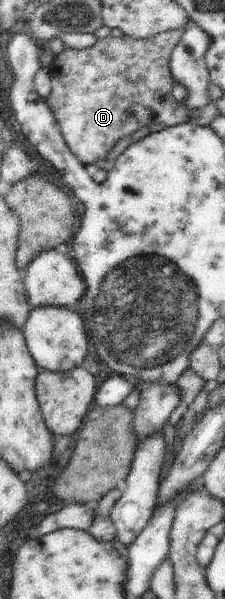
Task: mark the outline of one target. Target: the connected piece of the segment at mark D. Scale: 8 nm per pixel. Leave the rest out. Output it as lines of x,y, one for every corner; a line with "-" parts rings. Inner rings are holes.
188,20
179,29
171,29
142,40
126,35
118,38
111,34
108,38
100,39
99,43
91,49
68,48
55,58
53,61
54,90
48,102
61,122
69,147
90,169
99,159
107,159
121,139
137,131
157,123
168,128
189,122
191,113
185,102
175,100
171,94
171,89
176,83
173,72
170,70
170,58
173,57
173,51
182,41
187,29
193,24
192,20

